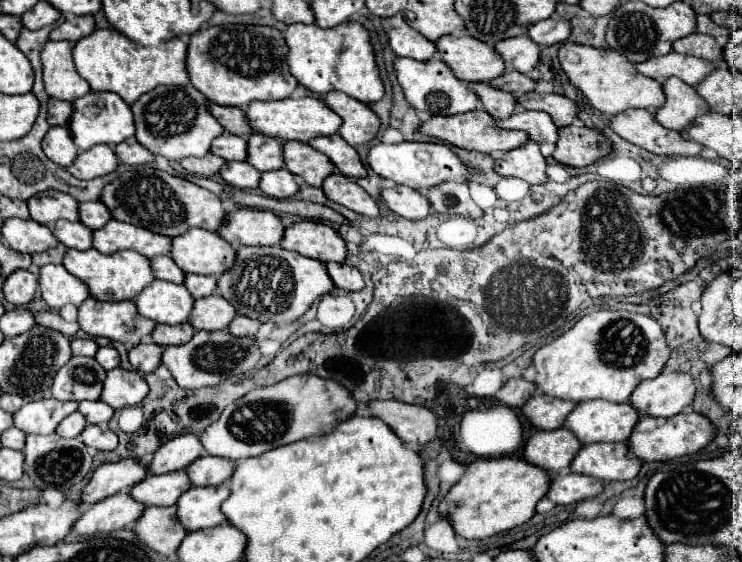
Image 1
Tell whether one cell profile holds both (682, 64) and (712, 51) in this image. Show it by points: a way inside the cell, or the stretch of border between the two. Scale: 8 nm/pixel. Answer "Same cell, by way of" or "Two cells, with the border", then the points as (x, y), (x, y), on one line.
Two cells, with the border (672, 50), (676, 51), (677, 53), (680, 53), (681, 55), (692, 55), (693, 57), (699, 57), (699, 59), (704, 59), (705, 61), (713, 62)

